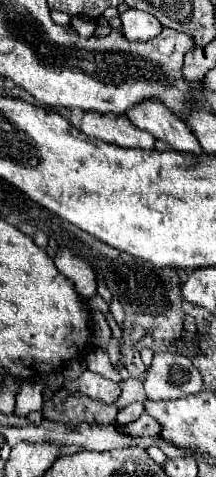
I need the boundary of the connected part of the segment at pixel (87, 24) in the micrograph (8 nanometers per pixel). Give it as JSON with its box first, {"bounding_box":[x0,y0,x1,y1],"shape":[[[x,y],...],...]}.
{"bounding_box":[71,17,95,37],"shape":[[[73,17],[71,19],[71,25],[75,27],[75,31],[81,35],[81,37],[91,37],[93,31],[95,31],[95,23],[93,21],[87,21],[83,17]]]}

